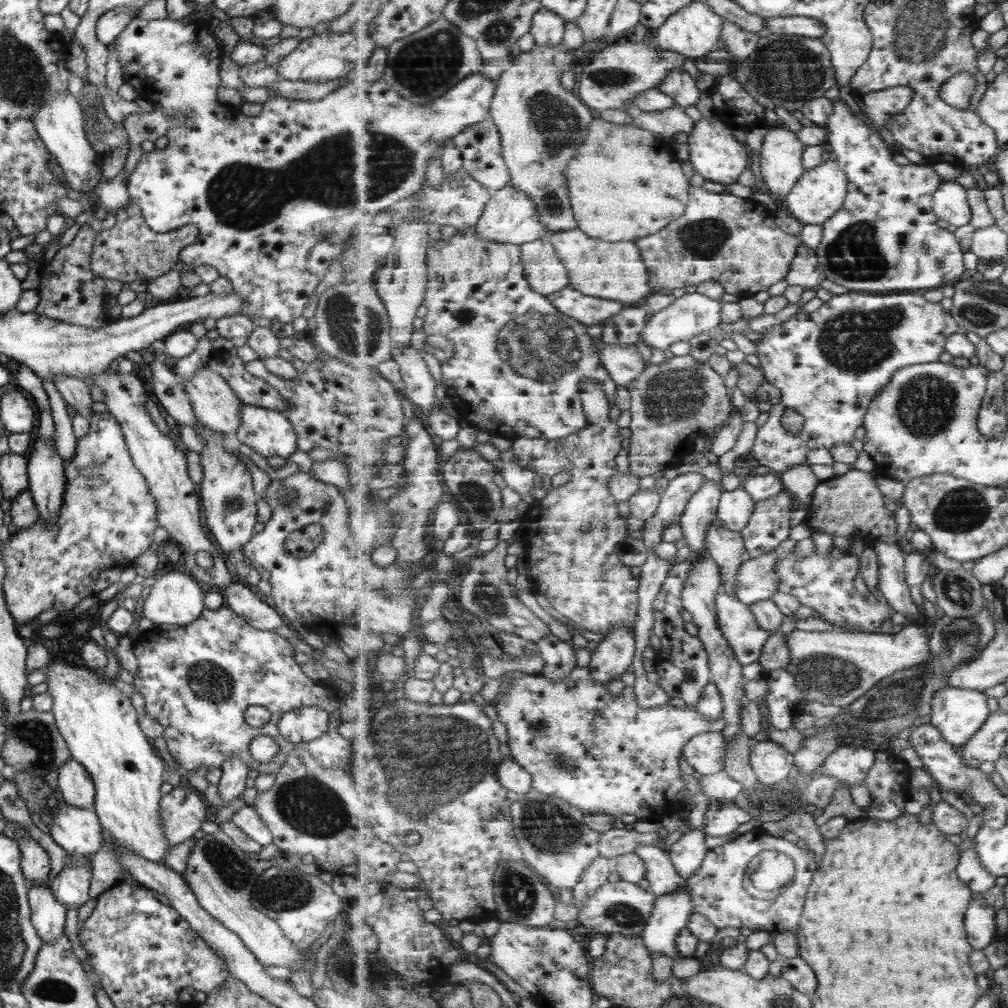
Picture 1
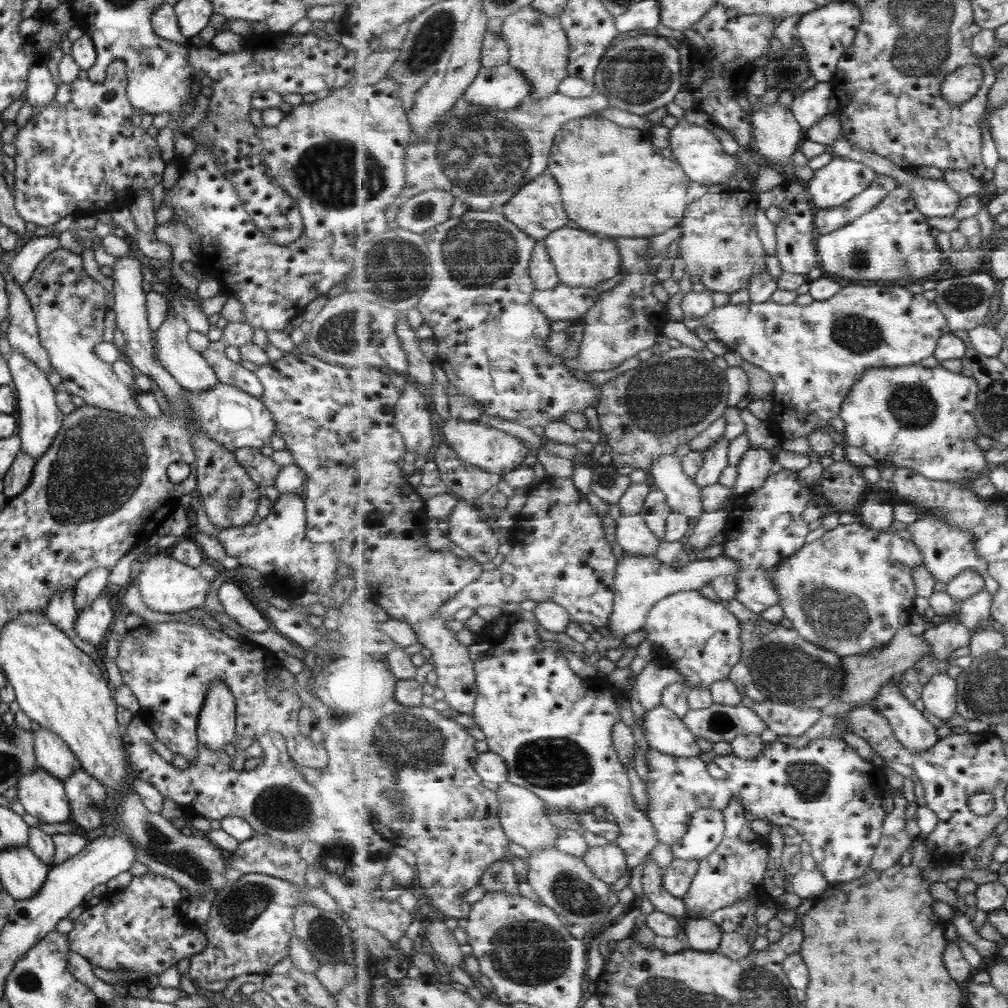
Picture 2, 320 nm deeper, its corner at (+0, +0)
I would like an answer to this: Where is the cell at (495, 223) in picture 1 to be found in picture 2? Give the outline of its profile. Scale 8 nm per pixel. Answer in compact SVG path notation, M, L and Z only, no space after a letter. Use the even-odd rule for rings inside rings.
M549 172L533 179L530 184L525 185L515 194L511 201L507 202L503 214L516 224L523 232L526 232L537 242L544 241L552 232L558 231L566 226L570 217L567 216L562 200L562 189L556 178Z

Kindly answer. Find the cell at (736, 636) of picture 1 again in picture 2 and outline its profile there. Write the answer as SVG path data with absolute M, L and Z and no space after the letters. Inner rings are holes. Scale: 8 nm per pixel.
M684 591L663 598L652 610L642 628L652 642L657 661L665 667L678 669L685 675L689 688L709 687L719 680L727 680L735 666L742 661L741 621L725 602L711 601L699 591Z

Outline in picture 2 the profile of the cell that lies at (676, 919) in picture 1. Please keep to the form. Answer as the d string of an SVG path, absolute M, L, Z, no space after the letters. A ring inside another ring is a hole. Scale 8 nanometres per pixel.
M675 859L663 871L663 886L673 896L682 899L690 890L691 883L698 874L698 860Z

